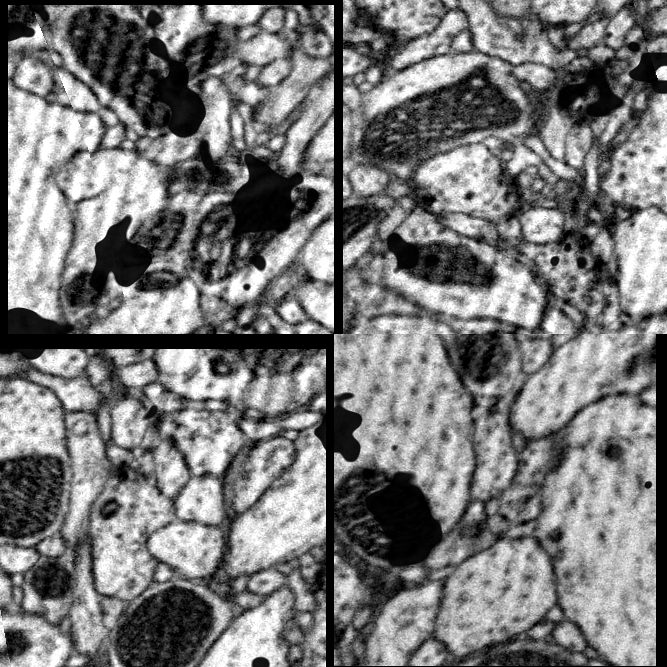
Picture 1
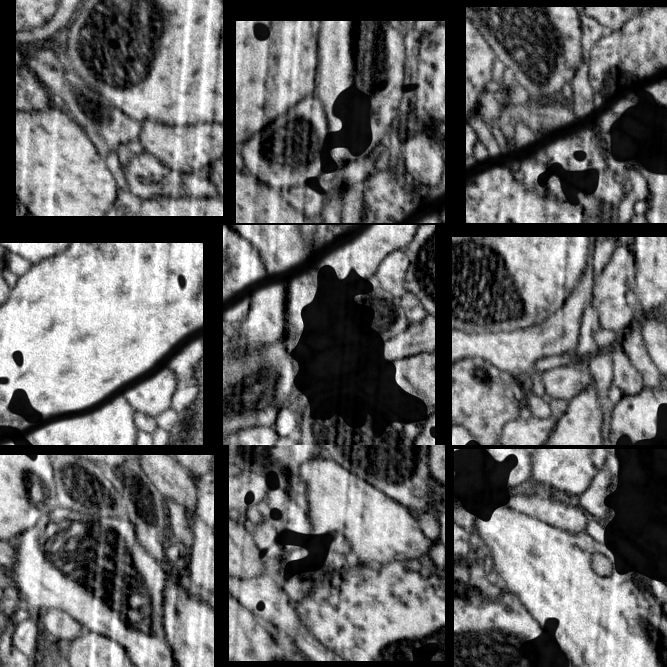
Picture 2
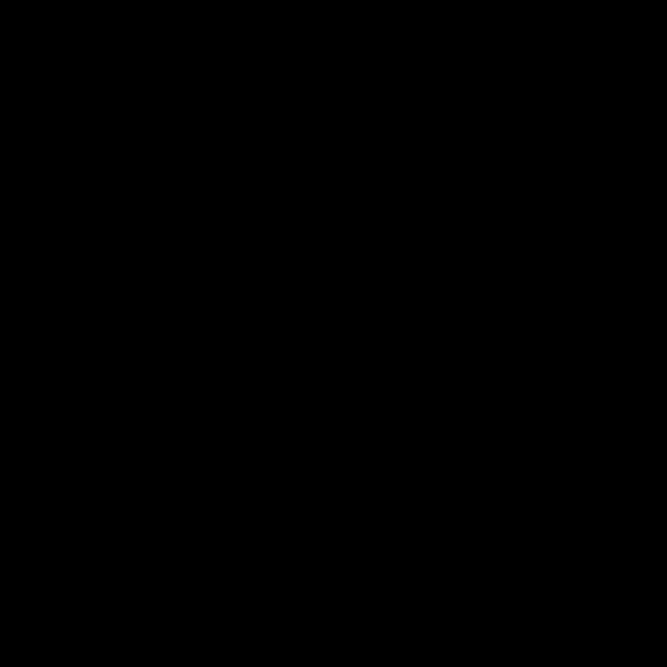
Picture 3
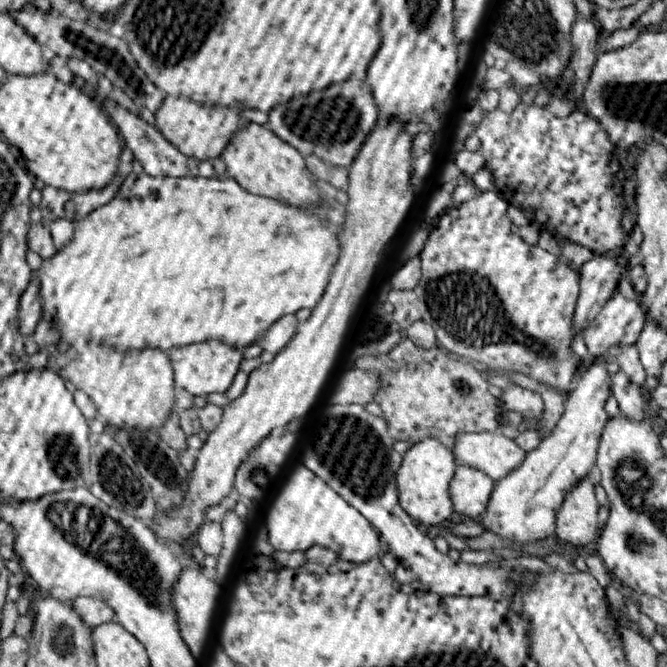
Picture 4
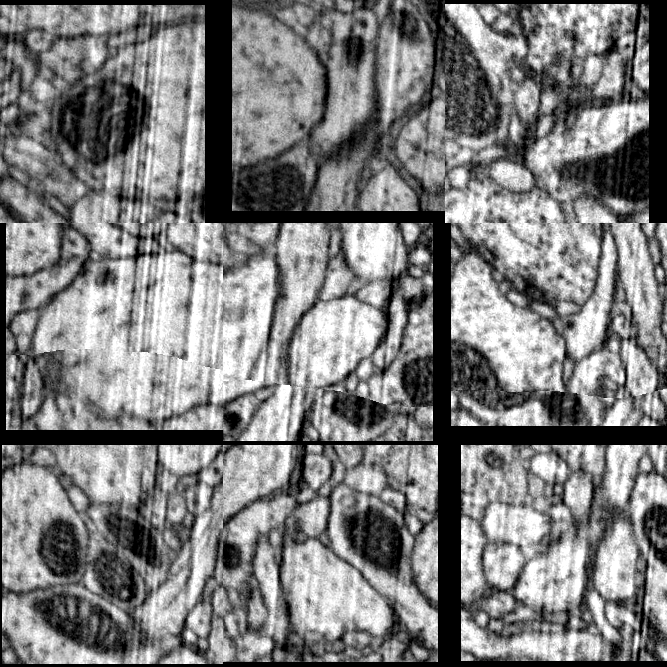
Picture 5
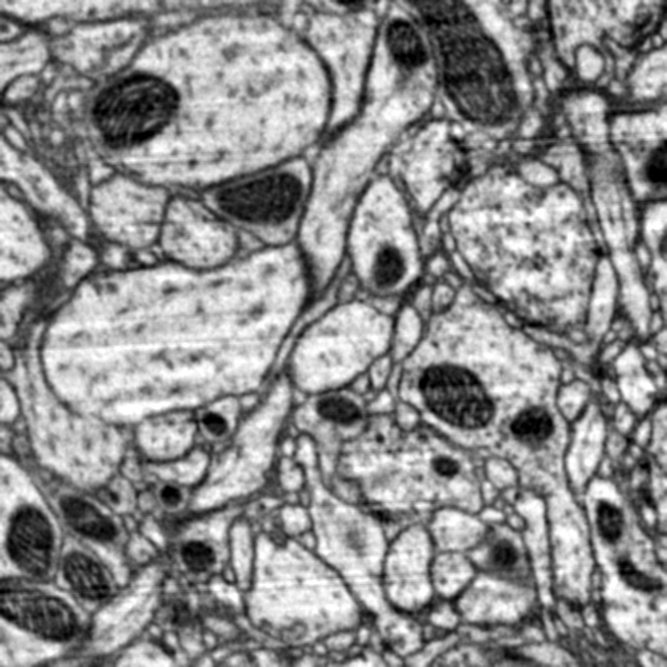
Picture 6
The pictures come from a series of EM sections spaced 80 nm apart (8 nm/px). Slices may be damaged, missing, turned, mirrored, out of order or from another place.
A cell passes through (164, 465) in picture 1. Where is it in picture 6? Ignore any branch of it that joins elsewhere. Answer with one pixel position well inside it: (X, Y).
(451, 531)

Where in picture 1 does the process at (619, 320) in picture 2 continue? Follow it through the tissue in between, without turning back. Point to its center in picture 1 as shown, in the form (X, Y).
(50, 357)

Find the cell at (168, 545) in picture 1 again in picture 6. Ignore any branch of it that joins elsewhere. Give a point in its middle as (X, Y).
(407, 584)

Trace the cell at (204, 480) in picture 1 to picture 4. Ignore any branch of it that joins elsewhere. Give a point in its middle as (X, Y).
(469, 490)

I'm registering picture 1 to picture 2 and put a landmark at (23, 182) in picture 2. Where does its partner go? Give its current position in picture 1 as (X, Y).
(498, 629)

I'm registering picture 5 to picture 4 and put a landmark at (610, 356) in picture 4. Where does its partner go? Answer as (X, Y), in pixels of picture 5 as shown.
(628, 404)

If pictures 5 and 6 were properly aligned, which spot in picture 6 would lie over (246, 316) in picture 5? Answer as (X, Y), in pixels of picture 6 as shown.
(261, 317)

